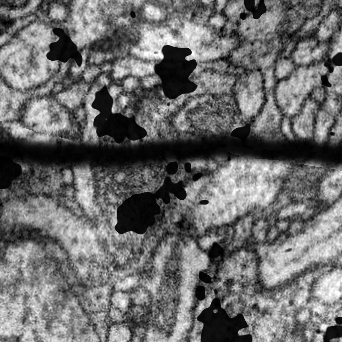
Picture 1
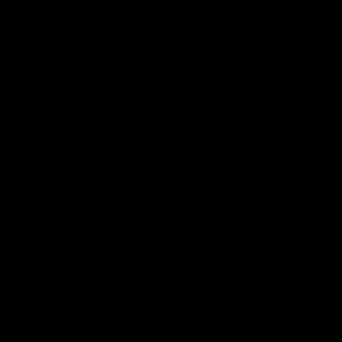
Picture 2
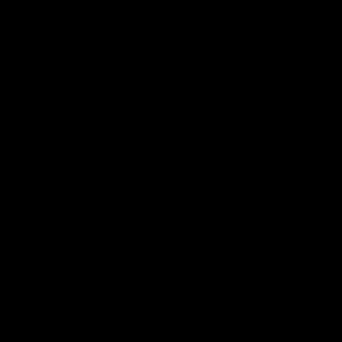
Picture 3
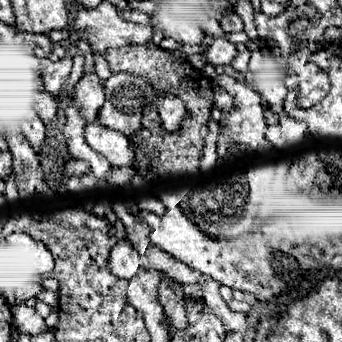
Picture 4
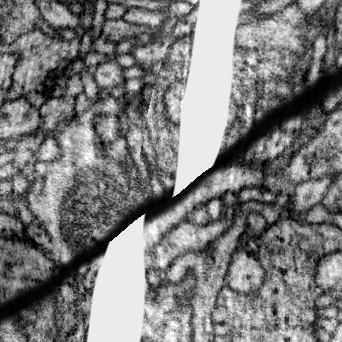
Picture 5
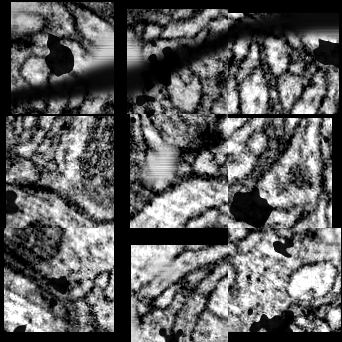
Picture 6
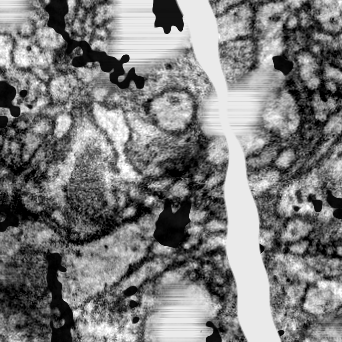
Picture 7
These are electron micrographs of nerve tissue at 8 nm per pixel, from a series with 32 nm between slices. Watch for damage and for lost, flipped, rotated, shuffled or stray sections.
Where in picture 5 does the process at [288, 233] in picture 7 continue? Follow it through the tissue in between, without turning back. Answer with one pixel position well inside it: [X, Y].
[308, 193]

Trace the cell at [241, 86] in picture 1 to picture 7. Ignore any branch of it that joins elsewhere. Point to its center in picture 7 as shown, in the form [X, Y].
[283, 113]

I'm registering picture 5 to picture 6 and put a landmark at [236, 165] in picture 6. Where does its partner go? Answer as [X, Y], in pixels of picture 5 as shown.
[268, 145]

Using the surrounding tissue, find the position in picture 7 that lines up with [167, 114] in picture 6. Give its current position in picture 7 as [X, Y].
[147, 147]

